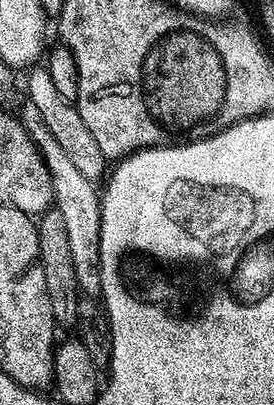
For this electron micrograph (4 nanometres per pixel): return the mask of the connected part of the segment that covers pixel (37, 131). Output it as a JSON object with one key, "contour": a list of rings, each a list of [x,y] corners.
{"contour":[[[26,109],[20,115],[20,122],[30,135],[32,142],[38,146],[42,160],[46,162],[48,173],[52,177],[54,190],[53,206],[64,217],[64,225],[68,232],[68,245],[72,252],[72,265],[76,269],[76,281],[79,288],[87,296],[94,297],[100,292],[100,273],[98,272],[98,258],[100,257],[100,191],[96,183],[84,177],[75,163],[64,153],[59,142],[52,137],[52,133],[41,122],[40,114],[33,109]]]}

